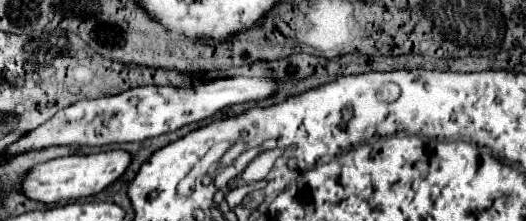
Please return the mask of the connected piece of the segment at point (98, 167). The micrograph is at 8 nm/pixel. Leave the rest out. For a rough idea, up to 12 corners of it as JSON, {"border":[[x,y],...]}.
{"border":[[123,149],[35,165],[23,193],[41,203],[89,197],[125,173]]}

